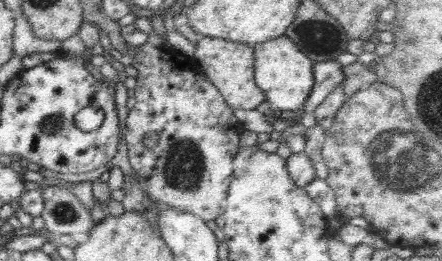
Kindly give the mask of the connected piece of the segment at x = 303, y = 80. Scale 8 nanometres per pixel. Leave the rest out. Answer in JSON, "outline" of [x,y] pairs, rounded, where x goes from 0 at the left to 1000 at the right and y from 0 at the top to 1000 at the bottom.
{"outline":[[[649,138],[572,172],[577,188],[577,322],[597,352],[618,421],[672,421],[686,406],[708,337],[710,241]]]}

